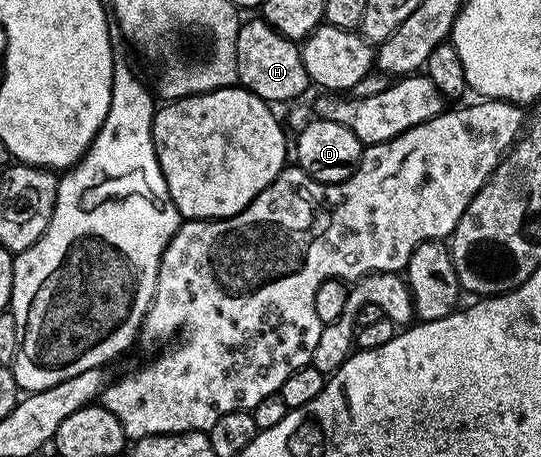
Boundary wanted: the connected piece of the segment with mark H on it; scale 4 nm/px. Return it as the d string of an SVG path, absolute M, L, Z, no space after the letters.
M262 19L247 21L238 26L235 31L235 70L239 76L238 84L255 93L262 101L276 103L275 101L291 101L299 97L309 88L307 72L303 66L303 55L300 46L281 34L272 25Z

